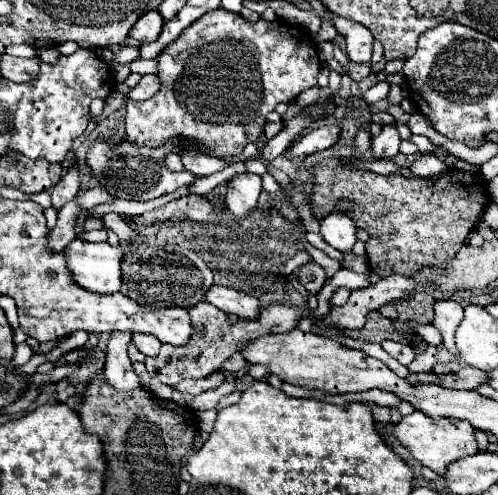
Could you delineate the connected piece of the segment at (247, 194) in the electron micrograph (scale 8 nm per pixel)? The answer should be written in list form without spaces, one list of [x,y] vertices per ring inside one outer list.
[[[241,173],[229,179],[225,203],[235,217],[245,219],[255,211],[259,193],[261,193],[261,177],[253,173]]]

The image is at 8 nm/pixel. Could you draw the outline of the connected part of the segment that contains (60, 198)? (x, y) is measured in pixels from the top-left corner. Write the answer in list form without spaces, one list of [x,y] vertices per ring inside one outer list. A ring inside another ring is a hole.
[[[73,165],[69,173],[51,189],[51,201],[53,201],[55,211],[59,211],[77,193],[79,193],[79,175],[77,175],[77,165]]]

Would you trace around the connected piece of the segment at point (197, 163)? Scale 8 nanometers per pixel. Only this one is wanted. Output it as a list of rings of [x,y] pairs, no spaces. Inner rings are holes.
[[[181,149],[179,153],[181,161],[183,161],[183,169],[193,173],[195,177],[205,177],[205,175],[213,175],[217,171],[221,171],[223,167],[227,167],[227,163],[219,157],[211,157],[205,153],[195,153],[191,149]]]

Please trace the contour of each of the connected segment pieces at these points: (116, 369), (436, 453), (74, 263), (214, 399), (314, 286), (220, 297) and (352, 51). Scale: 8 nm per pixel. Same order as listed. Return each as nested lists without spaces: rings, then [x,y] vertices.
[[[111,333],[107,343],[107,361],[105,361],[105,377],[109,385],[119,391],[131,391],[139,387],[139,377],[131,369],[131,361],[127,357],[127,347],[131,343],[133,333]]]
[[[415,411],[411,415],[405,415],[401,423],[393,425],[393,433],[397,441],[407,447],[415,459],[419,459],[427,469],[435,471],[437,475],[445,473],[447,465],[453,461],[479,453],[477,441],[475,441],[475,429],[467,421],[449,421],[449,419],[429,419],[425,413]]]
[[[75,237],[65,247],[71,279],[91,293],[115,293],[121,287],[123,249]]]
[[[223,383],[221,387],[217,387],[217,389],[213,389],[213,391],[207,391],[207,393],[201,393],[201,395],[197,395],[195,399],[193,399],[193,409],[195,411],[207,411],[207,409],[215,409],[215,405],[219,403],[219,399],[221,397],[225,397],[225,395],[229,395],[229,393],[233,393],[237,387],[233,385],[233,383]]]
[[[309,261],[303,267],[299,267],[297,279],[309,291],[309,301],[307,301],[309,311],[315,311],[317,309],[317,293],[325,285],[325,271],[323,271],[323,267],[317,265],[315,261]]]
[[[213,285],[207,291],[205,301],[223,309],[225,313],[233,313],[239,319],[251,319],[251,321],[255,321],[255,317],[259,317],[259,309],[263,309],[259,299],[255,299],[253,295],[229,287],[219,287],[219,285]]]
[[[339,17],[335,21],[335,27],[341,35],[345,35],[345,51],[353,63],[369,63],[371,61],[371,47],[373,47],[373,35],[363,25],[353,23],[349,19]]]

